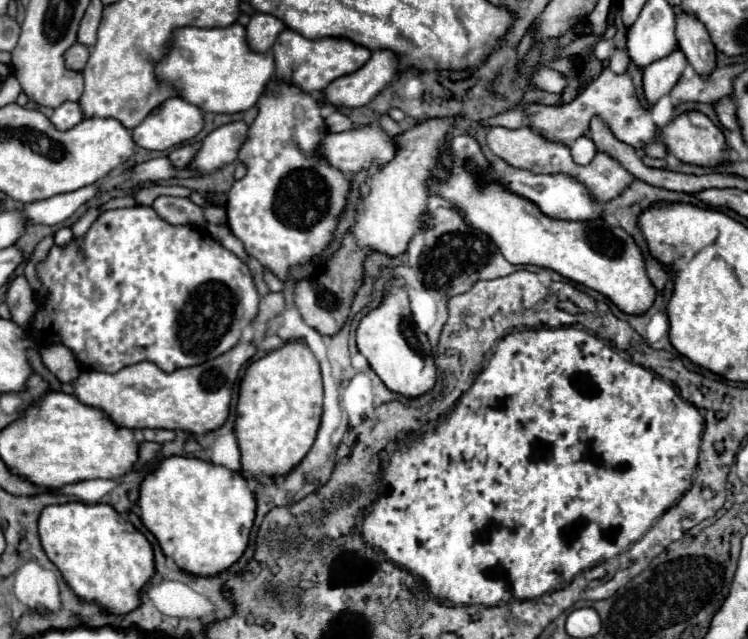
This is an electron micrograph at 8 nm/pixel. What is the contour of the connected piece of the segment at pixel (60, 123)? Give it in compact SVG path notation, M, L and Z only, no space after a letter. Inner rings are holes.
M64 102L58 108L54 108L54 114L52 114L50 120L56 128L68 130L68 128L76 126L82 118L84 118L84 114L82 114L78 102Z

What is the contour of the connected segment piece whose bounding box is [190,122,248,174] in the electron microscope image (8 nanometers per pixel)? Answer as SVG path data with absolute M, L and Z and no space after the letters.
M230 122L226 126L216 128L204 138L200 152L192 160L192 168L200 170L202 174L210 174L238 158L238 150L248 136L246 122Z

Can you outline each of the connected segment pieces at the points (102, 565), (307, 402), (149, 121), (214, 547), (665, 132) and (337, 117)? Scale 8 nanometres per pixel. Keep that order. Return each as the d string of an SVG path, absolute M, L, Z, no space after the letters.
M82 502L46 506L38 520L38 532L40 532L40 542L46 556L62 572L64 580L76 592L78 598L96 600L104 610L114 614L126 614L140 604L140 590L154 576L152 546L146 540L146 536L138 532L128 520L124 520L112 506L82 504Z
M290 340L260 360L250 362L241 378L236 405L236 438L242 454L242 472L284 476L308 454L316 440L322 416L322 376L320 366L304 340Z
M174 96L156 108L146 120L134 128L134 142L148 150L166 150L192 140L204 126L204 112Z
M168 456L158 462L156 470L150 472L140 484L140 520L156 536L166 558L172 558L178 568L198 574L214 576L230 568L246 550L250 528L254 522L256 500L242 472L232 472L212 462L190 458L190 456Z
M682 112L678 114L670 124L666 124L664 128L658 128L658 136L656 142L666 146L666 152L676 156L678 160L686 162L686 164L698 164L698 166L716 166L722 162L724 158L724 134L722 130L702 112Z
M336 110L324 118L324 128L328 132L346 132L346 130L352 130L352 122L348 116L344 116L342 112Z

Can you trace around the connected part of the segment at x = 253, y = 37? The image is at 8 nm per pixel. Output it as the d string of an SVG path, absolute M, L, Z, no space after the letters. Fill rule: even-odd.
M256 12L250 18L250 24L246 26L246 42L250 50L254 52L268 52L278 38L278 32L282 32L284 24L270 14Z

